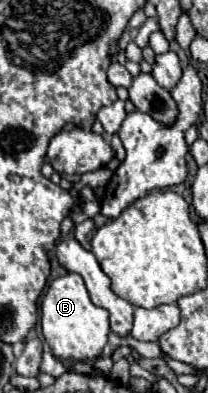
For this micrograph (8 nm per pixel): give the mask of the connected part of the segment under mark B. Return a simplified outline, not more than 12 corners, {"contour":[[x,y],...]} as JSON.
{"contour":[[64,274],[42,300],[42,334],[56,358],[102,354],[108,310],[80,274]]}

